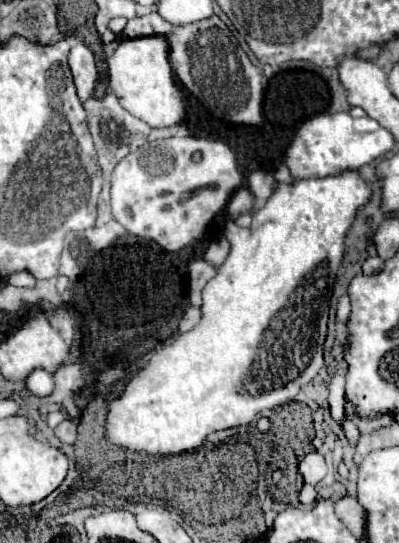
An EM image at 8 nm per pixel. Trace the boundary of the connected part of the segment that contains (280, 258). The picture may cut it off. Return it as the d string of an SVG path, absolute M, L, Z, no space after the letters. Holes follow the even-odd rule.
M346 170L328 178L308 178L308 180L294 180L290 184L284 182L276 182L274 186L274 194L264 202L264 206L254 212L252 216L252 224L248 228L240 228L234 222L226 224L226 238L232 244L232 250L226 258L226 262L218 268L218 274L206 284L204 292L202 292L202 320L198 326L194 326L190 332L178 334L170 344L162 346L152 360L148 362L146 368L142 368L128 384L124 394L114 400L110 404L110 412L108 412L108 420L106 420L106 430L108 430L108 440L116 446L128 448L128 450L144 450L150 454L180 454L186 450L194 450L196 446L200 446L206 436L210 432L216 430L226 430L232 426L242 426L242 424L250 424L254 420L254 416L262 410L272 410L276 406L282 406L290 400L296 398L296 394L300 392L300 388L310 382L320 368L324 366L324 356L322 356L322 346L326 340L326 322L328 322L328 304L330 304L330 296L332 296L332 286L334 286L334 276L340 268L340 262L344 258L344 240L348 230L352 228L356 214L360 208L364 208L372 198L372 186L370 182L358 172L358 170ZM256 356L264 356L264 364L260 364L256 360Z

